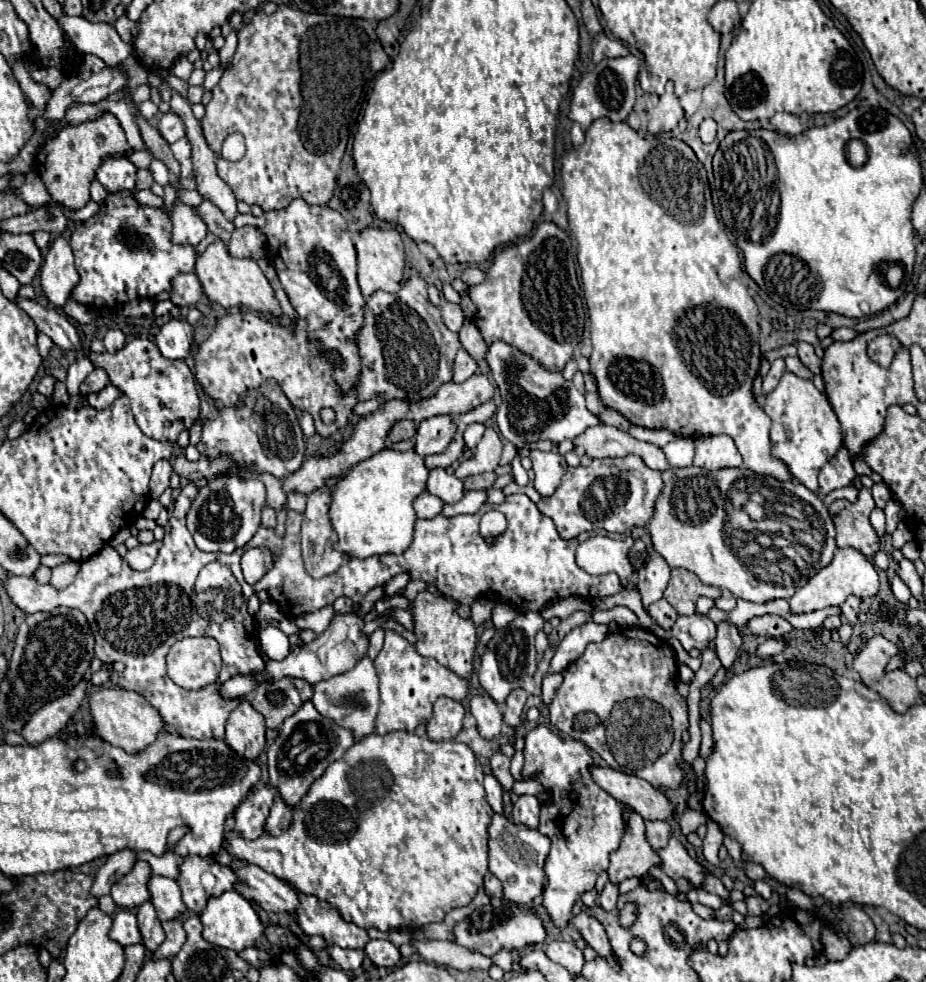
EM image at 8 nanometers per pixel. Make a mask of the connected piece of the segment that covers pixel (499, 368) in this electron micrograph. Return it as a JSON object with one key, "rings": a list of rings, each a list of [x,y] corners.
{"rings":[[[494,341],[486,353],[486,363],[502,395],[502,405],[496,411],[500,435],[514,445],[522,447],[526,441],[536,443],[544,439],[558,445],[560,441],[574,439],[588,427],[600,423],[586,409],[584,395],[574,387],[574,383],[566,381],[560,371],[544,369],[532,355],[522,353],[504,341]]]}

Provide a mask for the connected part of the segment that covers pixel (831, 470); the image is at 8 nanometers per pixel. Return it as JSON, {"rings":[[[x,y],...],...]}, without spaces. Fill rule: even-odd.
{"rings":[[[840,447],[840,451],[836,453],[834,459],[830,459],[826,465],[824,465],[824,471],[820,473],[818,477],[818,493],[820,497],[828,495],[830,491],[834,489],[840,489],[840,487],[848,487],[854,479],[854,467],[850,463],[850,457],[848,457],[848,451],[844,447]]]}

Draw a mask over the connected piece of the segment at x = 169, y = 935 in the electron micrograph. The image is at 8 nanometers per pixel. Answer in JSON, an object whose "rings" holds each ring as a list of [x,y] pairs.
{"rings":[[[180,919],[164,921],[162,927],[164,927],[164,933],[166,933],[166,941],[158,947],[158,951],[152,957],[168,957],[168,959],[172,959],[176,955],[176,951],[180,951],[180,947],[184,945],[186,931],[184,931]]]}

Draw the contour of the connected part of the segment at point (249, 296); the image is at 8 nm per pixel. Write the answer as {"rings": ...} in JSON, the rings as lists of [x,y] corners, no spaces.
{"rings":[[[216,239],[212,245],[206,247],[206,251],[196,261],[196,277],[200,279],[200,285],[206,293],[206,297],[212,303],[222,305],[224,309],[232,307],[250,307],[254,311],[272,313],[274,317],[280,317],[280,305],[274,299],[274,289],[260,271],[258,263],[252,259],[236,259],[230,255],[228,245],[222,239]]]}

